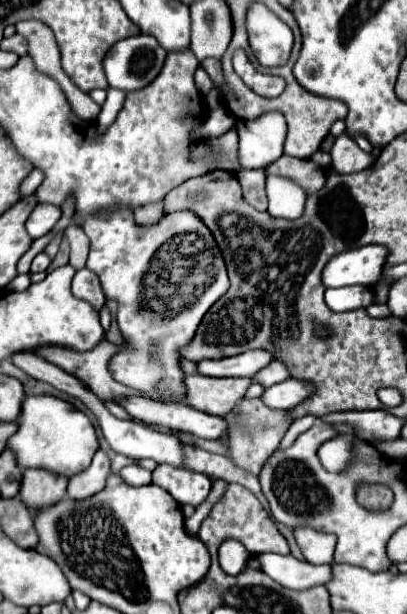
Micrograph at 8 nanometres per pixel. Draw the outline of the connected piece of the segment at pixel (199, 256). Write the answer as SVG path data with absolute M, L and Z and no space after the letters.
M119 207L109 213L101 211L93 213L91 217L85 219L83 231L91 239L91 253L87 259L87 267L93 273L97 273L105 297L113 301L117 299L119 303L117 323L127 339L125 343L131 347L127 351L117 353L109 361L111 375L123 385L137 387L141 391L167 389L175 395L173 401L183 401L185 387L181 381L183 371L177 365L179 359L177 349L191 341L203 315L229 289L225 261L215 243L213 233L201 221L201 217L189 209L167 213L153 225L137 225L133 219L133 211L129 207Z

